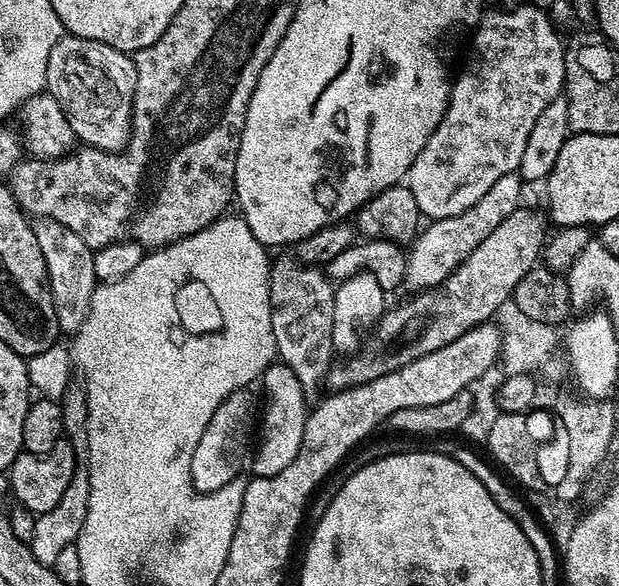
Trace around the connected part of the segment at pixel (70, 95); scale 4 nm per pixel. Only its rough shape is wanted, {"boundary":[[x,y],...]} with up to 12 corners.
{"boundary":[[66,32],[48,55],[45,89],[71,123],[102,126],[119,109],[129,146],[133,57]]}

